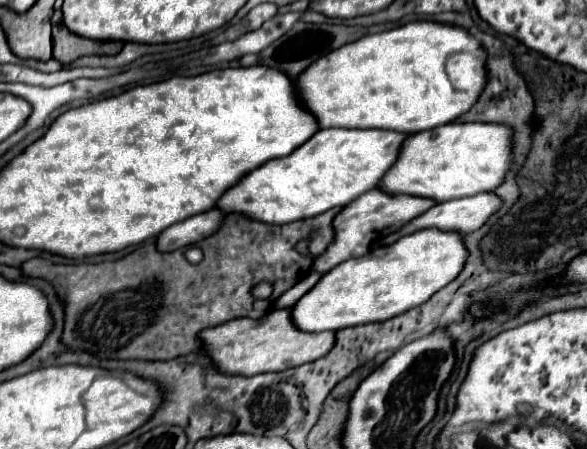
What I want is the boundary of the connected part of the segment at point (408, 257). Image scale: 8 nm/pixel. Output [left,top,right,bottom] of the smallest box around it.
[291,230,467,332]

